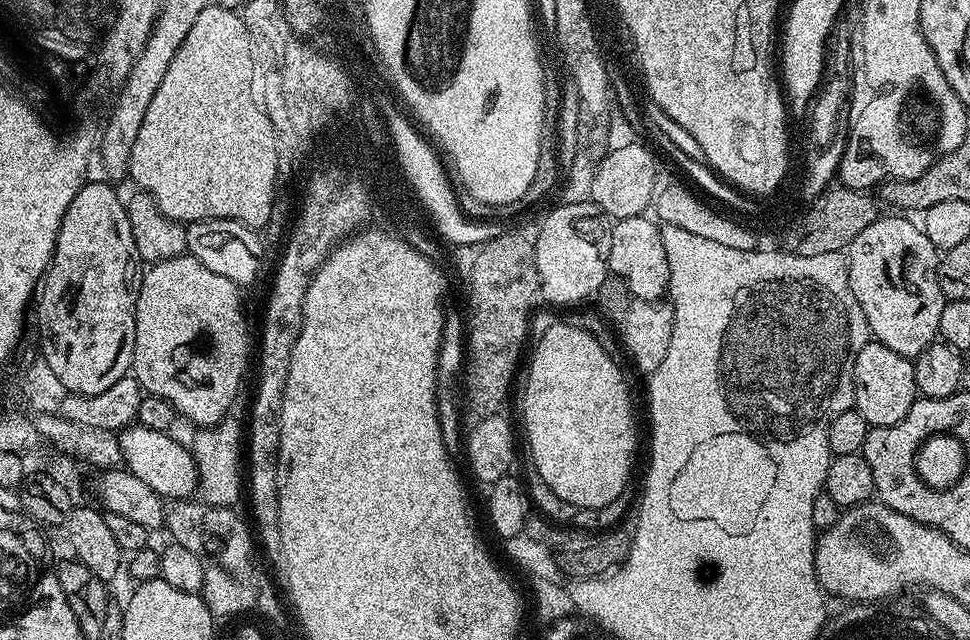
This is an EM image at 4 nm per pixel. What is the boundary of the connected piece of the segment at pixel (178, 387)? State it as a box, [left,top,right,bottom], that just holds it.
[131,256,248,426]

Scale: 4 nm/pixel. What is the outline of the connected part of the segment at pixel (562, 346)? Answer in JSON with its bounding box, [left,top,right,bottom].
[524,322,636,508]

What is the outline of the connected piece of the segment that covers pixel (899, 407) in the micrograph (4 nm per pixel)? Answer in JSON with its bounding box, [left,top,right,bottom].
[854,342,918,428]

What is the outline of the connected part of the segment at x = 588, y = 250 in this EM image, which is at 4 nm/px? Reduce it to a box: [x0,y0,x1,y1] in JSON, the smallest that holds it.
[534,202,609,306]

